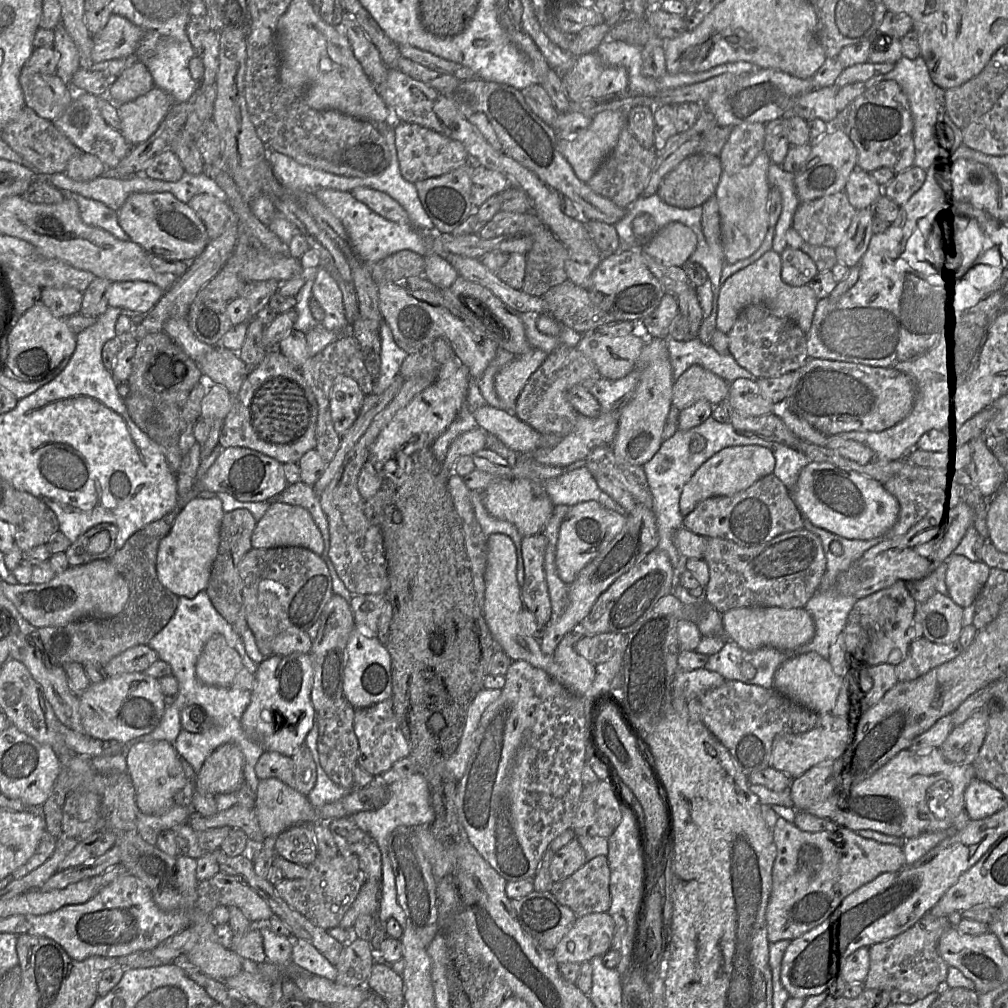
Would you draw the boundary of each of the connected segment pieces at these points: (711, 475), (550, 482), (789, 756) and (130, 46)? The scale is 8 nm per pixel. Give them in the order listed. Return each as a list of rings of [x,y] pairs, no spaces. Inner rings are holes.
[[[753,445],[724,448],[703,463],[685,484],[680,496],[680,512],[685,517],[703,500],[732,496],[741,492],[761,478],[772,474],[774,468],[775,459],[766,448]]]
[[[585,466],[543,480],[542,484],[554,506],[567,505],[571,507],[593,500],[620,515],[627,514],[622,506],[600,489],[595,478]]]
[[[826,713],[819,715],[816,726],[805,733],[778,735],[772,744],[770,766],[794,779],[822,762],[837,760],[853,742],[855,724]]]
[[[112,14],[103,30],[93,35],[91,63],[133,55],[144,33],[129,19]]]

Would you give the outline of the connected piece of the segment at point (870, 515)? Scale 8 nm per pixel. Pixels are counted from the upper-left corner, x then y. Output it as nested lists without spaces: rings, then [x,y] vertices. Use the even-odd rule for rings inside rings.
[[[810,462],[798,474],[791,498],[815,527],[847,539],[882,538],[896,521],[899,505],[879,481],[831,463]]]

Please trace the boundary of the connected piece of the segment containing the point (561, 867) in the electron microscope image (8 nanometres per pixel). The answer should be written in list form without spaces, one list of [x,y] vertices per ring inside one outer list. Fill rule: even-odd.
[[[575,838],[559,849],[550,864],[550,874],[554,883],[571,876],[586,863],[585,851]]]

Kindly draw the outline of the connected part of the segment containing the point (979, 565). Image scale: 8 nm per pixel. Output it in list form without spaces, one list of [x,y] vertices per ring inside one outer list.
[[[957,554],[949,561],[947,587],[949,596],[960,607],[975,603],[990,575],[991,568],[984,562],[973,562]]]

